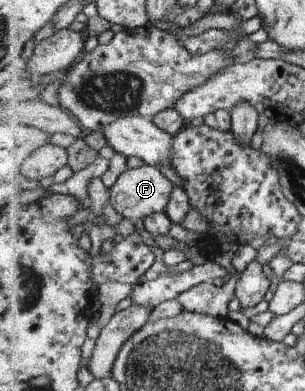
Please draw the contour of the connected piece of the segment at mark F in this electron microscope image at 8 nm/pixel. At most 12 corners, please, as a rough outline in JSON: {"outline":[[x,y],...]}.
{"outline":[[155,166],[128,169],[112,206],[129,220],[166,211],[174,187]]}

